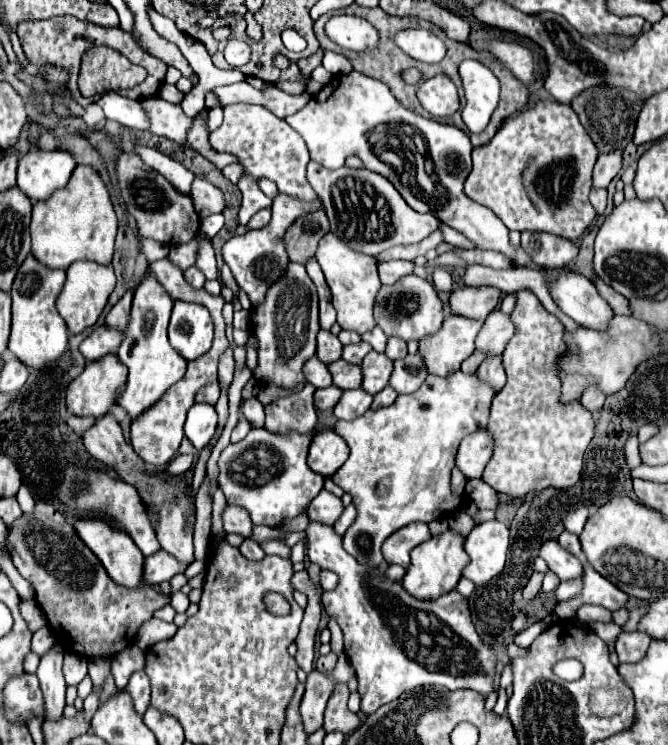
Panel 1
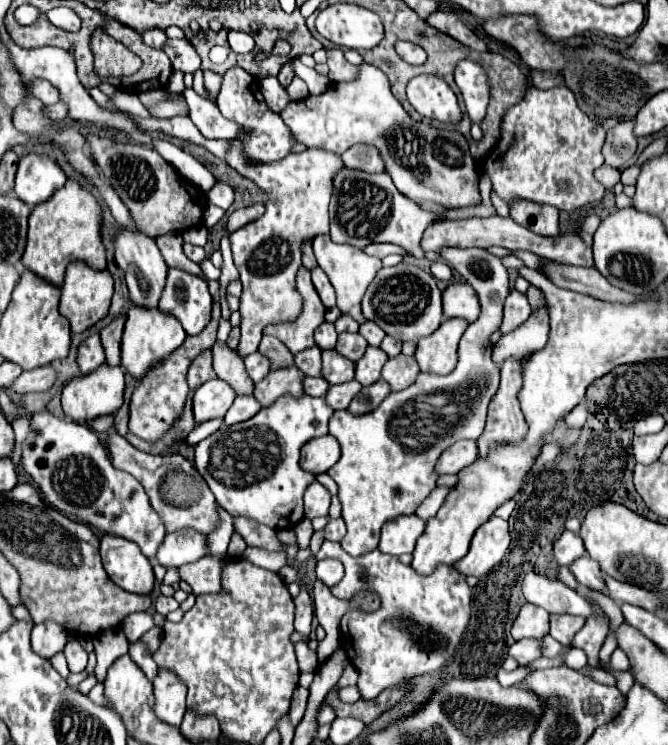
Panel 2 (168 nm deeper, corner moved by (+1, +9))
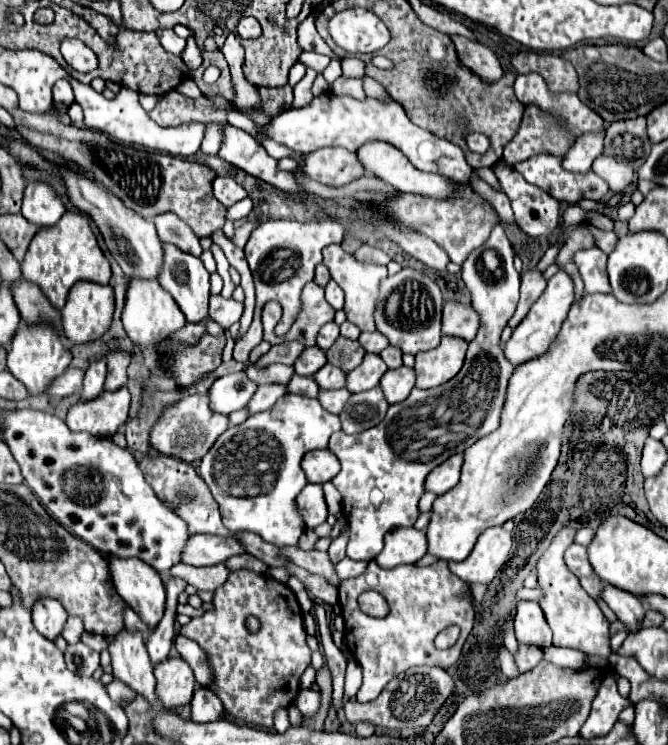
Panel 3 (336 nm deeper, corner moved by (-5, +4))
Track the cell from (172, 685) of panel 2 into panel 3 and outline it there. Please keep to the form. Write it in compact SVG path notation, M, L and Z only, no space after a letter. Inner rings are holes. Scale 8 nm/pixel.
M170 656L162 664L154 666L156 692L166 708L180 708L190 704L196 690L196 680L190 666L178 658Z

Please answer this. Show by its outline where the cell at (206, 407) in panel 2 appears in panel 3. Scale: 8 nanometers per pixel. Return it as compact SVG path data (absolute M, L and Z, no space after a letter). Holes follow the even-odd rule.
M234 372L218 378L210 388L210 408L216 414L230 414L248 404L252 394L256 392L256 384L248 380L246 372Z

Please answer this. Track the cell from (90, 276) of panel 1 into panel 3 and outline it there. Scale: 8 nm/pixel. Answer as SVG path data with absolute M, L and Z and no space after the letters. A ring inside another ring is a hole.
M80 280L72 286L72 290L68 294L68 302L60 310L64 336L72 344L84 344L84 342L96 340L110 328L112 314L114 314L114 290L112 290L112 286L108 286L108 284L102 286L102 284L96 284L96 282Z

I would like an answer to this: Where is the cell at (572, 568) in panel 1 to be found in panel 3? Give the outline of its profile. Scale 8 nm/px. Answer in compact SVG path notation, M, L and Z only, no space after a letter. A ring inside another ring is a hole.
M604 582L602 600L616 612L618 620L624 622L630 632L638 630L638 624L644 618L644 606L640 606L640 600L634 594L624 592L624 590Z

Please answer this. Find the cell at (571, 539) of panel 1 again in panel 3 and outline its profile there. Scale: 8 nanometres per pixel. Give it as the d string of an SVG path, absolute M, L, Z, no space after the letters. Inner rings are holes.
M574 542L574 544L566 550L564 560L566 560L566 566L568 566L578 578L590 576L590 574L594 572L592 566L590 566L590 562L588 562L586 546L582 546L582 544L576 544L576 542Z

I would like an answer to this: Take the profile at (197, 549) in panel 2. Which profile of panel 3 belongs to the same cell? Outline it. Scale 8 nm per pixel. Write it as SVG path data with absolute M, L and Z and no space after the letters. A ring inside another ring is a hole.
M194 534L182 552L182 562L190 566L214 566L226 562L234 554L242 554L244 548L234 538L222 538L214 534Z

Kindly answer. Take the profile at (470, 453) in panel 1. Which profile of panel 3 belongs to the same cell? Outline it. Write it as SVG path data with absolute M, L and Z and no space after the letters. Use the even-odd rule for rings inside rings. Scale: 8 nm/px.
M456 454L456 456L450 456L436 470L432 470L430 476L426 478L426 490L430 490L430 492L440 496L440 494L448 492L450 488L454 488L458 478L460 478L460 468L464 464L462 460L464 460L464 456Z

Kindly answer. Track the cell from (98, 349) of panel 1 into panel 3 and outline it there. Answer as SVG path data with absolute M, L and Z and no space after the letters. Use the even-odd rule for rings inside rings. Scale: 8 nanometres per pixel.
M104 358L90 362L90 366L86 370L86 376L84 376L82 398L92 400L94 396L98 396L104 390L104 380L106 380L106 362L104 362Z

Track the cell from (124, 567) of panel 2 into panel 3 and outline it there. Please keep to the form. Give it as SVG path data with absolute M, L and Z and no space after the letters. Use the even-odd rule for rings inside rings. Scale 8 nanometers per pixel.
M110 556L112 560L112 582L122 600L136 612L140 618L154 628L164 614L166 588L162 576L136 558Z

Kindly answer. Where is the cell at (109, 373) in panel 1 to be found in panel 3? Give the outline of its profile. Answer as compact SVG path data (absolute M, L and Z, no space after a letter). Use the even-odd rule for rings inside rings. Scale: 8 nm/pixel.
M126 386L114 392L104 390L92 400L80 400L70 406L66 424L74 432L90 432L92 436L110 438L126 422L128 408L130 392Z

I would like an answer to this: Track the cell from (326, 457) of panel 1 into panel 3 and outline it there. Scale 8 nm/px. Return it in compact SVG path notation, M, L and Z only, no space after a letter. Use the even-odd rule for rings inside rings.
M328 448L326 450L312 450L312 452L304 454L302 470L306 472L308 482L324 484L340 472L340 462Z

